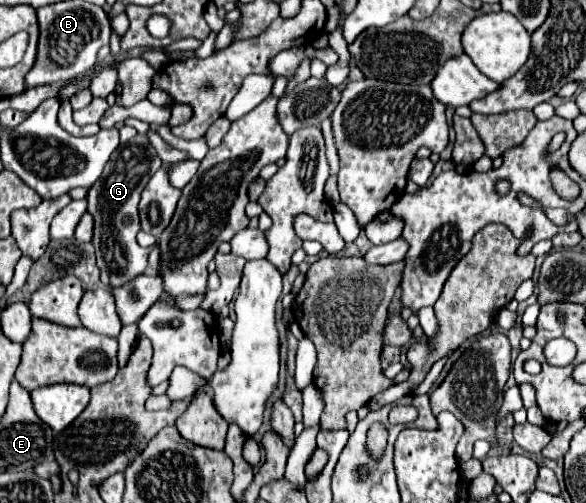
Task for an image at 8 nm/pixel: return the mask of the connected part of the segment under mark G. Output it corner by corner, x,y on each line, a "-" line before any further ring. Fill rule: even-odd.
131,117
127,118
124,123
143,134
137,134
129,144
119,146
117,152
113,152
103,174
89,188
89,194
87,194
87,212
95,220
93,246
97,252
97,266
109,274
111,286
121,286
121,284
129,282
133,276
145,272
145,268
147,268
147,258
154,247
143,248
135,240
135,236
139,232
137,204
139,204
139,196
141,196
145,184
153,176
153,172
157,172
163,164
159,160
155,148
149,144
147,136
145,136
150,125
-
105,212
111,214
113,226
105,226

